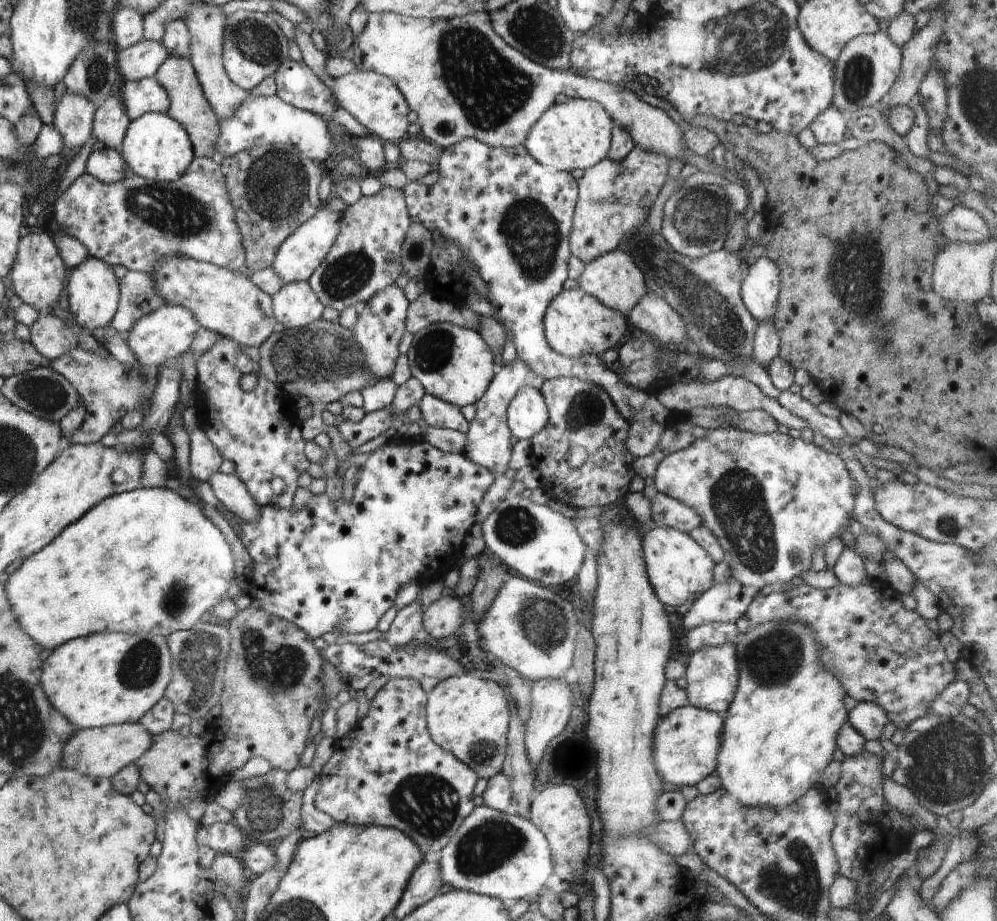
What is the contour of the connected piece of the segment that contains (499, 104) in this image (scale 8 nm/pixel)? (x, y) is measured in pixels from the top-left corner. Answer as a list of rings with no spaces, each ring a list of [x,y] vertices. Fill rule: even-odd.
[[[480,11],[450,19],[372,13],[367,18],[365,29],[357,34],[351,44],[348,54],[356,71],[374,71],[394,82],[404,95],[409,110],[417,114],[420,135],[441,150],[465,138],[475,138],[489,147],[514,148],[523,145],[532,125],[556,102],[558,94],[564,94],[572,99],[595,100],[602,105],[614,124],[630,133],[636,145],[655,153],[662,151],[668,158],[679,158],[685,162],[686,146],[682,136],[685,129],[674,123],[662,109],[640,100],[624,84],[617,85],[574,72],[554,70],[526,58],[494,32],[488,12]]]

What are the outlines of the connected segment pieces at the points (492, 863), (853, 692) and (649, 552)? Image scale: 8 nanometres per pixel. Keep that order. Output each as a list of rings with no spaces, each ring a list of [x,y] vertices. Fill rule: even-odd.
[[[484,805],[472,809],[440,854],[439,875],[443,884],[499,898],[507,904],[528,894],[538,894],[555,868],[546,837],[530,819]]]
[[[868,582],[857,587],[840,583],[822,590],[803,583],[783,593],[777,590],[767,596],[758,593],[745,615],[752,627],[768,621],[788,619],[809,624],[809,628],[815,632],[823,665],[842,683],[847,694],[860,702],[878,704],[885,710],[889,721],[903,731],[914,719],[926,716],[931,704],[956,678],[955,668],[944,653],[940,636],[926,626],[926,621],[915,610],[907,610],[890,587],[882,584],[882,590],[876,590],[872,584],[868,586]]]
[[[654,526],[642,534],[641,541],[650,584],[664,606],[682,606],[687,600],[694,602],[714,585],[715,562],[688,533],[672,527]]]

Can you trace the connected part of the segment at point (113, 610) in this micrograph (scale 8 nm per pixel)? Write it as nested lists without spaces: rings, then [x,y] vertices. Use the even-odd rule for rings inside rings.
[[[142,487],[133,491],[126,491],[105,498],[96,507],[89,510],[80,520],[73,522],[56,539],[49,542],[44,549],[34,553],[32,557],[26,557],[18,570],[4,576],[3,583],[8,592],[8,598],[13,606],[13,613],[27,635],[42,650],[54,650],[57,646],[64,645],[68,640],[78,637],[88,637],[98,633],[128,632],[128,634],[153,634],[167,637],[176,631],[191,629],[204,612],[212,612],[212,608],[224,600],[224,594],[234,581],[240,579],[234,573],[234,558],[228,542],[222,532],[207,519],[195,504],[187,501],[179,494],[176,487]]]

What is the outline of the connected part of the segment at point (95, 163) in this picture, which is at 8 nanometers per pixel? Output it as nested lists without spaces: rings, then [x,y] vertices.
[[[104,147],[90,153],[85,170],[100,182],[109,185],[125,177],[124,168],[126,167],[127,164],[118,151]]]

